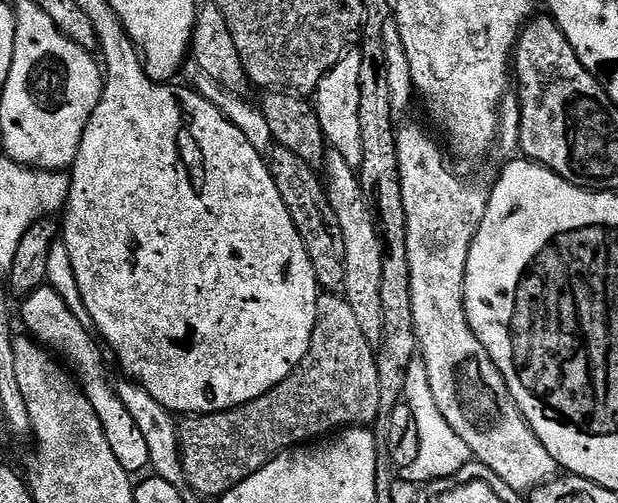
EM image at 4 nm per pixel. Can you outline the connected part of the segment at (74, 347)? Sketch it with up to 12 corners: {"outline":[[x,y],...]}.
{"outline":[[47,284],[20,306],[26,331],[67,358],[109,448],[132,476],[148,469],[141,428],[103,354]]}

